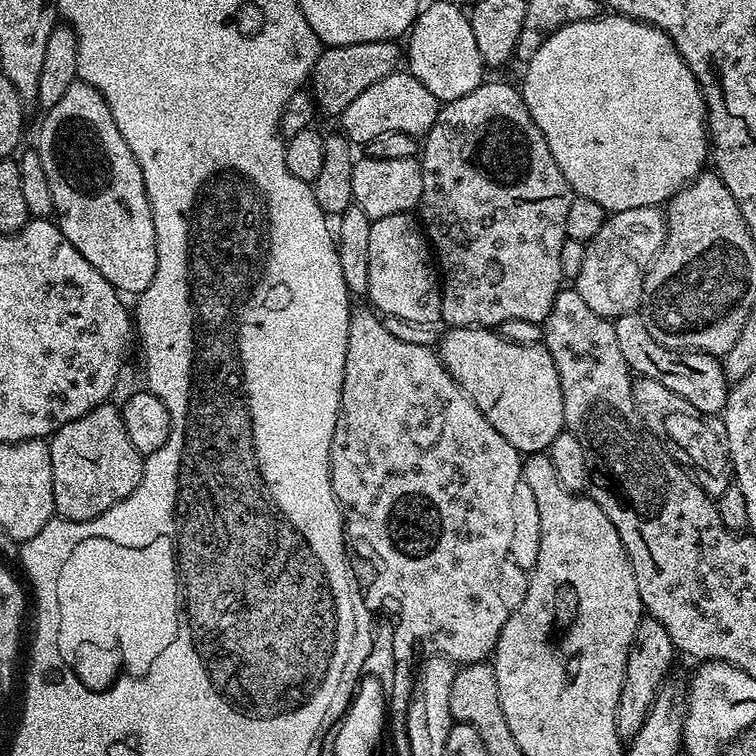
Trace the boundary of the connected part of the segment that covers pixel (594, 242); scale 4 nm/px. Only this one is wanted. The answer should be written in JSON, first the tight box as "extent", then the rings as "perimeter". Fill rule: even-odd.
{"extent":[574,207,668,318],"perimeter":[[[659,207],[622,210],[605,219],[602,230],[587,241],[586,259],[582,261],[582,274],[574,281],[578,294],[594,314],[615,318],[635,312],[644,298],[644,276],[652,259],[664,244],[668,234],[666,216]]]}

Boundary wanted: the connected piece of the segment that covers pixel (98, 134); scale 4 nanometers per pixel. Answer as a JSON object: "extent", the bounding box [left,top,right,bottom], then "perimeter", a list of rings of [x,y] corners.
{"extent":[38,79,156,292],"perimeter":[[[77,79],[43,115],[38,151],[50,184],[55,223],[60,225],[70,246],[74,246],[74,250],[78,250],[78,254],[82,254],[82,258],[86,258],[86,262],[90,262],[90,266],[94,266],[94,270],[98,270],[98,274],[102,274],[102,278],[106,278],[117,292],[144,292],[146,286],[154,282],[156,273],[154,218],[146,194],[146,182],[142,178],[142,166],[138,166],[130,146],[126,146],[106,98],[102,98],[98,89],[85,80]]]}

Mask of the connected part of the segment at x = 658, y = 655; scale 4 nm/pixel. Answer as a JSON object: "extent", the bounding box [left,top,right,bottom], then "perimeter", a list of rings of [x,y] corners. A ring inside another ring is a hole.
{"extent":[616,614,678,742],"perimeter":[[[647,614],[641,615],[638,630],[634,630],[634,642],[630,646],[630,654],[624,671],[622,694],[618,698],[616,711],[616,732],[621,741],[631,742],[646,722],[652,704],[658,693],[665,687],[664,675],[672,668],[672,659],[678,653],[670,634],[666,634],[666,626]],[[664,684],[664,685],[663,685]]]}

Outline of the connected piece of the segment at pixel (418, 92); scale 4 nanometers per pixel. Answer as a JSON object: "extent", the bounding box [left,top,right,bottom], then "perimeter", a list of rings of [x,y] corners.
{"extent":[338,70,441,146],"perimeter":[[[397,70],[380,82],[374,82],[374,86],[362,90],[362,94],[358,94],[358,98],[354,98],[354,102],[350,102],[350,106],[340,113],[338,123],[344,127],[341,128],[343,135],[356,146],[368,144],[370,138],[387,132],[401,132],[423,138],[434,126],[441,107],[441,101],[436,100],[434,94],[430,94],[430,90],[418,82],[418,78],[407,71]]]}

